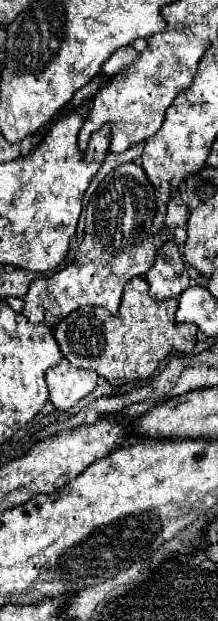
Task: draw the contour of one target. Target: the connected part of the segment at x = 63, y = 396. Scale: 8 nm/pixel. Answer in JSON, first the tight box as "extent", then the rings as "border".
{"extent":[46,359,98,409],"border":[[[62,359],[56,367],[50,367],[46,371],[46,383],[50,391],[50,401],[56,409],[70,409],[74,407],[82,397],[94,391],[98,373],[96,371],[84,371],[74,365],[70,365],[66,359]]]}

